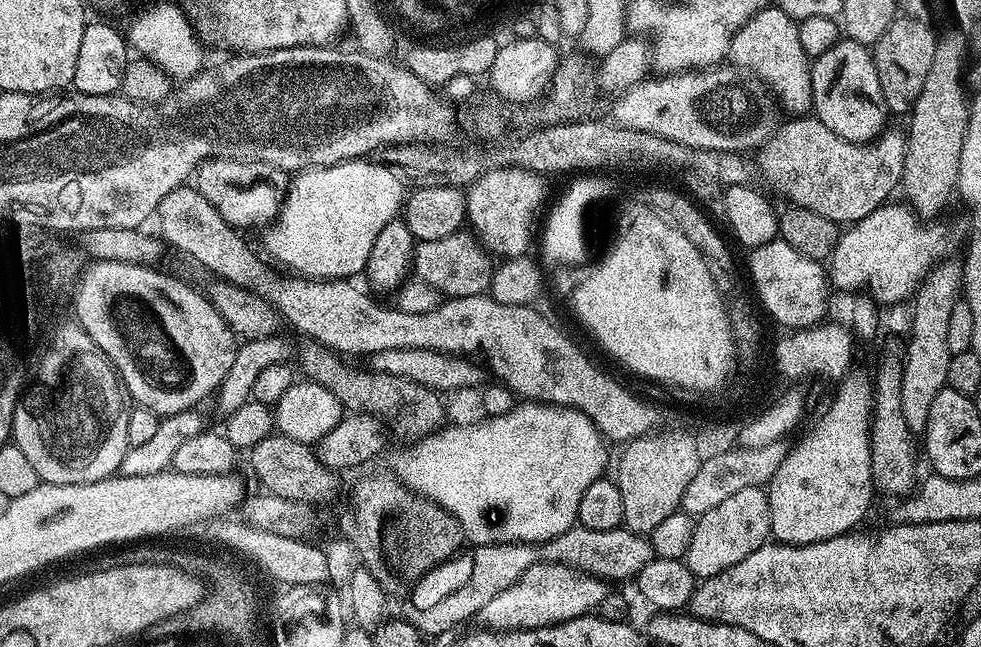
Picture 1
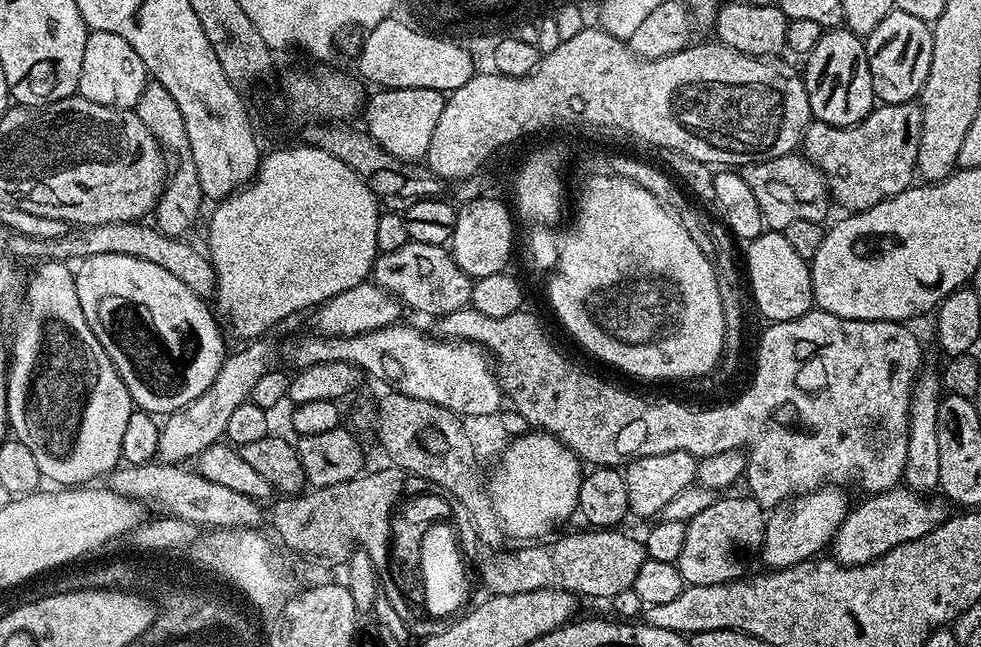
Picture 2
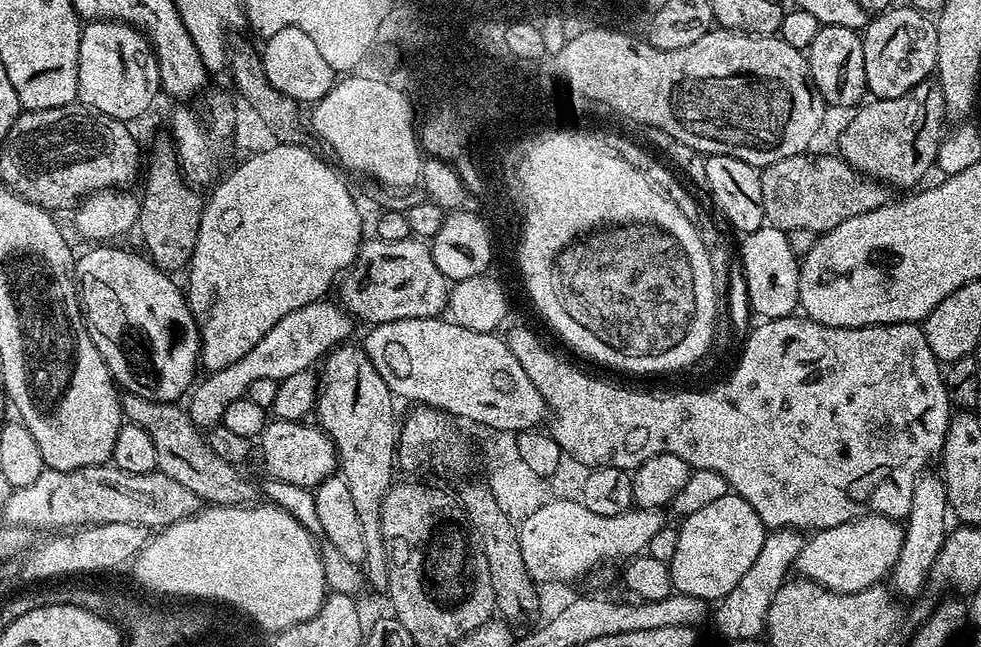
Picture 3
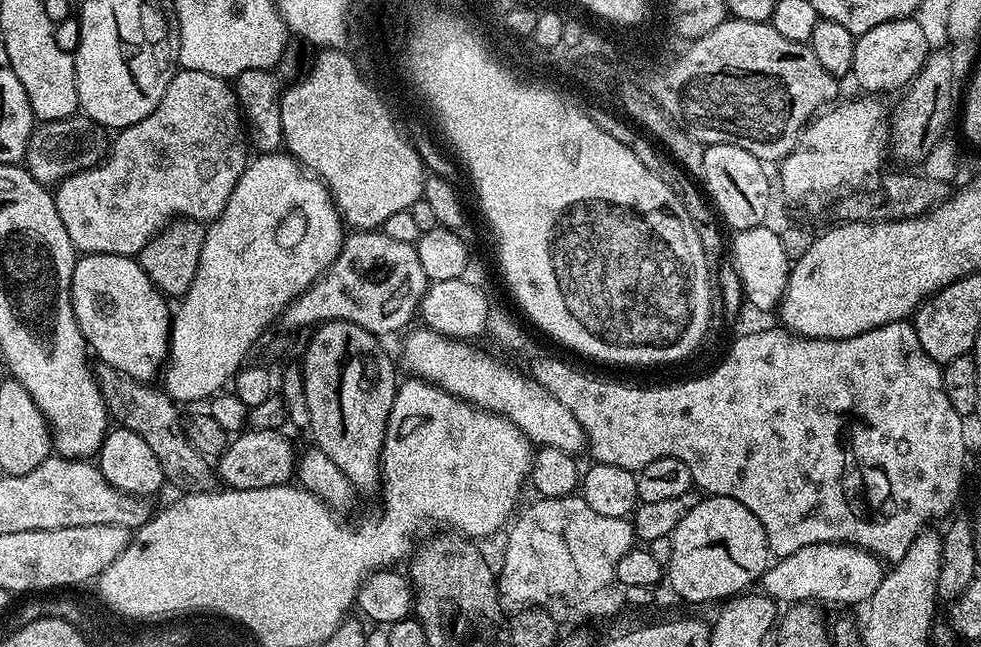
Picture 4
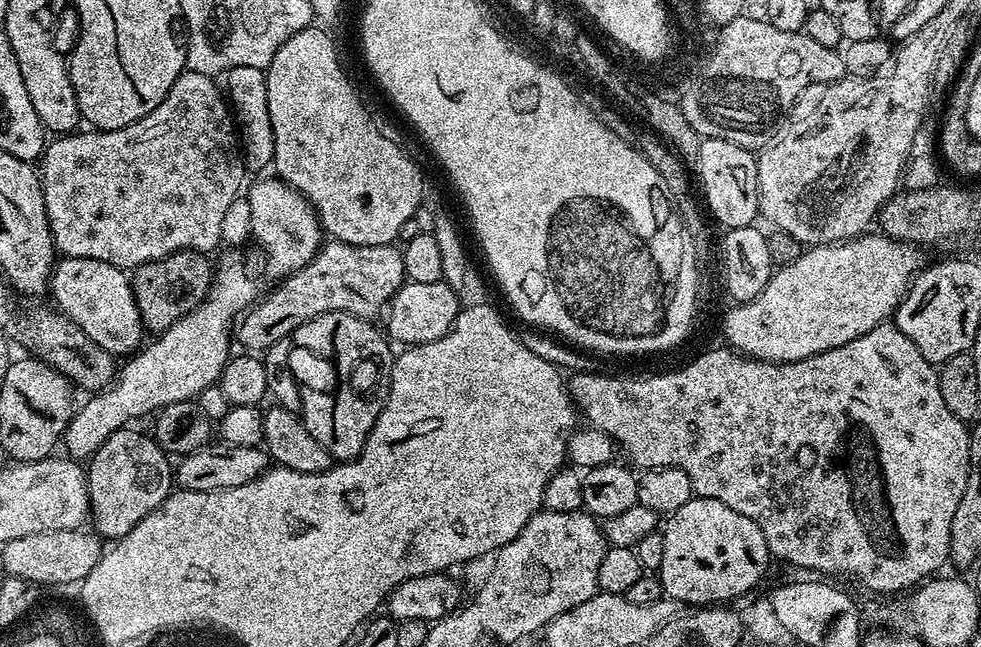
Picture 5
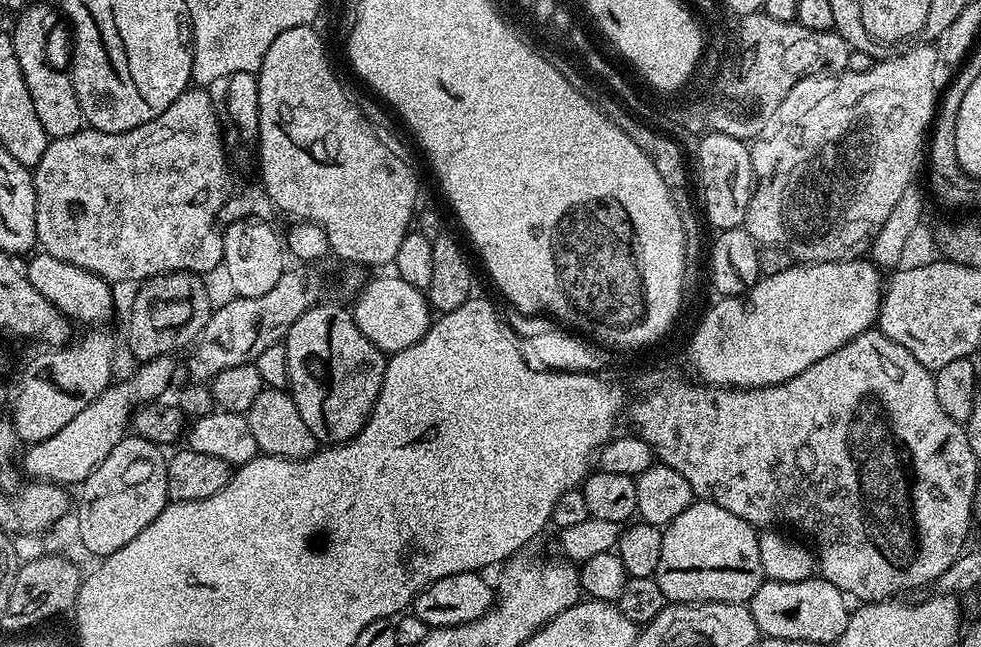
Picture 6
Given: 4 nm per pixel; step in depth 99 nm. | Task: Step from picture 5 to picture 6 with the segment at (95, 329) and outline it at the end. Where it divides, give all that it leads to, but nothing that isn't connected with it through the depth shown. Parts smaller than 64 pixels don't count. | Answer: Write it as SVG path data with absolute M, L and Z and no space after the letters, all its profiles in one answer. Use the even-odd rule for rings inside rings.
M43 250L37 251L31 257L28 268L26 264L26 275L28 281L34 286L34 290L38 290L38 294L42 294L42 298L46 298L56 307L59 312L63 312L68 317L69 321L77 322L81 320L82 323L88 324L84 326L100 326L103 320L108 320L112 316L112 292L109 281L102 279L98 274L94 274L90 270L86 270L82 266L74 266L65 260L54 258Z

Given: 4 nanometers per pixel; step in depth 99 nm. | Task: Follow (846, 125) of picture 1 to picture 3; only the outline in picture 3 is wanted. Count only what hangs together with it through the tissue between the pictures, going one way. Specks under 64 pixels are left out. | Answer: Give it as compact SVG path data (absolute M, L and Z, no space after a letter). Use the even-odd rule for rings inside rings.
M829 24L821 26L814 42L810 42L806 55L810 66L810 74L814 78L814 86L820 91L820 96L823 98L825 105L832 107L833 104L836 108L852 110L865 99L868 92L868 83L866 82L864 37L857 29L847 28L846 26L830 26Z

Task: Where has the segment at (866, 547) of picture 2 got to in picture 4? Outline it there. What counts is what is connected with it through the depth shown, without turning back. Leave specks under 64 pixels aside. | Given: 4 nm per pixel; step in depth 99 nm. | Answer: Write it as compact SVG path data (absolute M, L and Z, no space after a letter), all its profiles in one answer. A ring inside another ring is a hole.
M820 543L804 546L794 554L779 557L761 576L760 588L780 604L822 602L865 605L881 585L884 573L879 557L852 544Z

